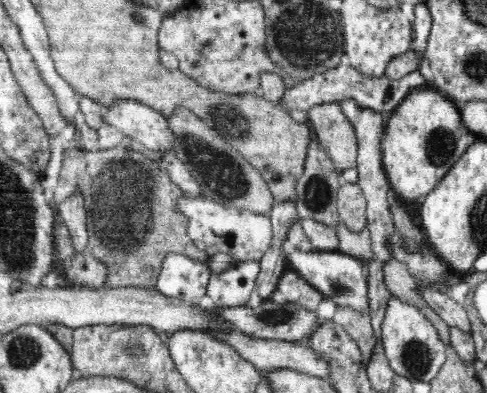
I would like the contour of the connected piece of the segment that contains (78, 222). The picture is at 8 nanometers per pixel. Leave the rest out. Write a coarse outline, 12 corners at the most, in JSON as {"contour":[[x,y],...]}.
{"contour":[[81,190],[54,206],[74,249],[87,250],[87,215]]}

